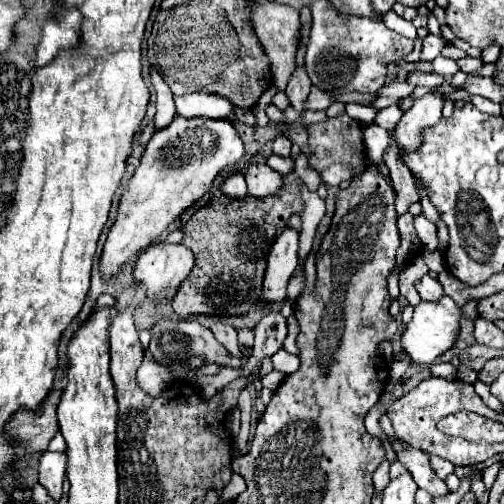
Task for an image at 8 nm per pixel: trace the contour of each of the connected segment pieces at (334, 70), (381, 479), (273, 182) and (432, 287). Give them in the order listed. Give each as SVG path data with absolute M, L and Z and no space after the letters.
M315 2L311 12L313 28L307 44L305 70L311 82L325 92L377 92L385 84L385 66L389 62L401 62L413 52L413 40L389 30L379 20L339 16L337 10L329 10L327 2Z
M385 458L385 460L381 462L381 470L375 470L375 474L373 474L375 490L381 492L381 490L387 486L387 482L389 482L389 460Z
M249 164L245 180L249 194L258 198L279 195L283 188L283 176L271 170L267 164Z
M425 274L421 280L417 280L415 282L415 288L417 288L419 296L423 300L427 300L427 302L437 302L445 294L443 288L441 288L441 284L439 284L439 280L437 278L431 278L429 274Z

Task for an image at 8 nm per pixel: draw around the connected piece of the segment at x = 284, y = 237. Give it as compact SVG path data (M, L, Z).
M287 226L277 236L277 240L271 248L269 260L267 260L269 264L267 264L267 272L265 272L265 280L263 280L263 298L265 300L277 302L277 300L285 298L287 282L299 264L297 250L299 250L299 232L291 226Z

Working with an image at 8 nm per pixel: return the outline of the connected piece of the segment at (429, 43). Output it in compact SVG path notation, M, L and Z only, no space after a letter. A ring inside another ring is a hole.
M427 34L425 40L423 40L423 52L421 52L421 60L435 60L441 50L445 46L453 46L447 38L443 36L435 36L435 34Z

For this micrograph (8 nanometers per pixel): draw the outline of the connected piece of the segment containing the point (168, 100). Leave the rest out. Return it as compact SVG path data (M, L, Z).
M151 72L151 84L157 92L157 114L155 114L153 122L155 122L155 128L165 128L175 118L173 94L159 72Z

